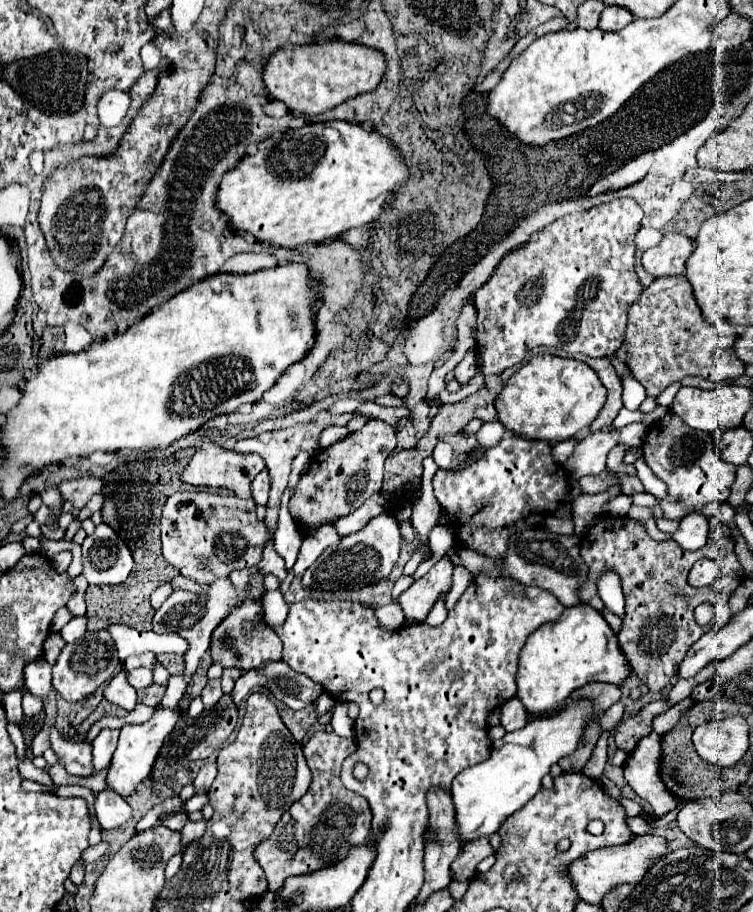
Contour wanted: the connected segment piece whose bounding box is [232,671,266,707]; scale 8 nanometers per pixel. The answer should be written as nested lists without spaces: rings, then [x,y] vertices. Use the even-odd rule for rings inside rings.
[[[248,671],[248,673],[244,673],[244,675],[236,681],[236,687],[234,687],[234,691],[232,691],[232,701],[234,701],[234,705],[238,707],[238,705],[242,703],[242,699],[248,697],[248,693],[252,691],[252,687],[254,687],[254,685],[262,685],[264,681],[266,681],[266,677],[264,677],[262,671]]]

